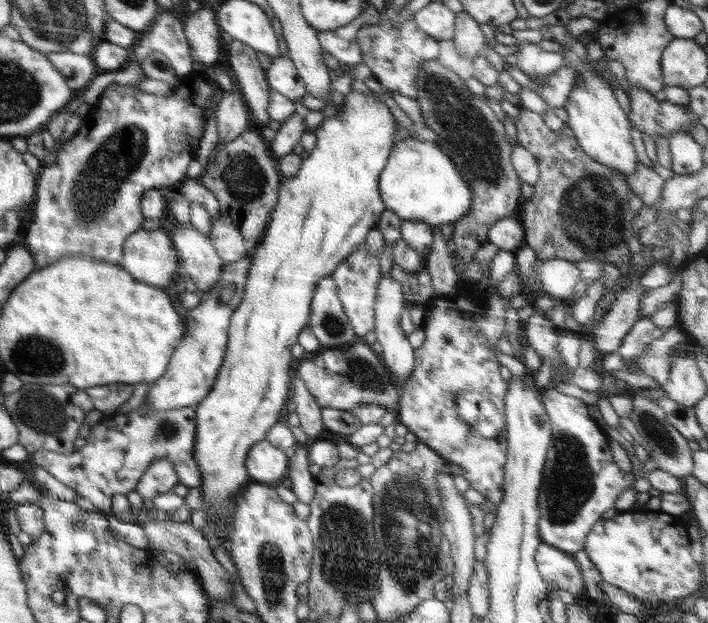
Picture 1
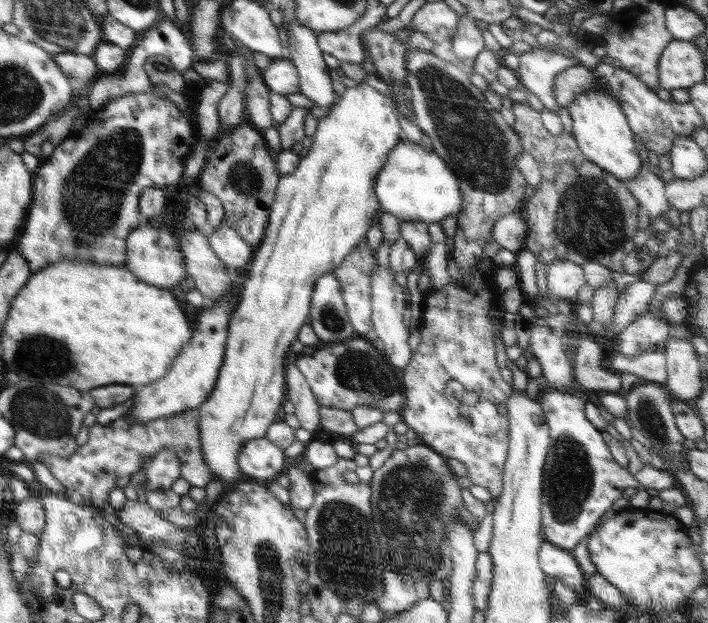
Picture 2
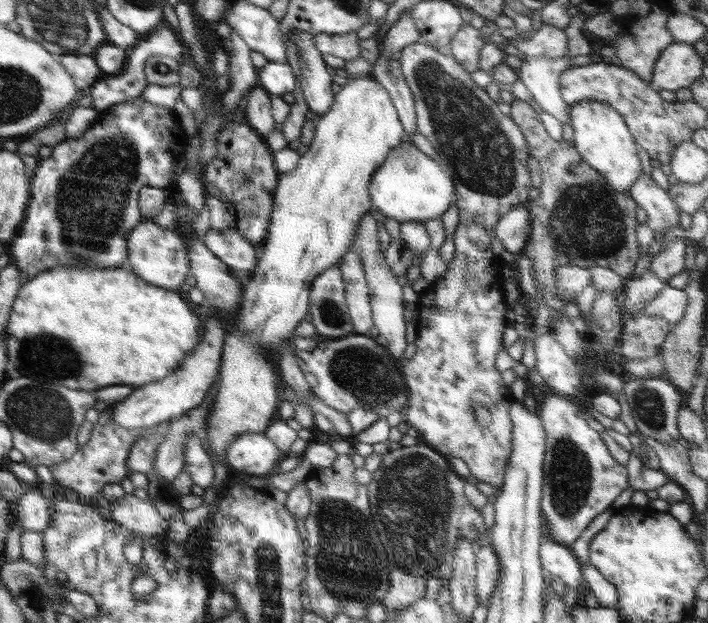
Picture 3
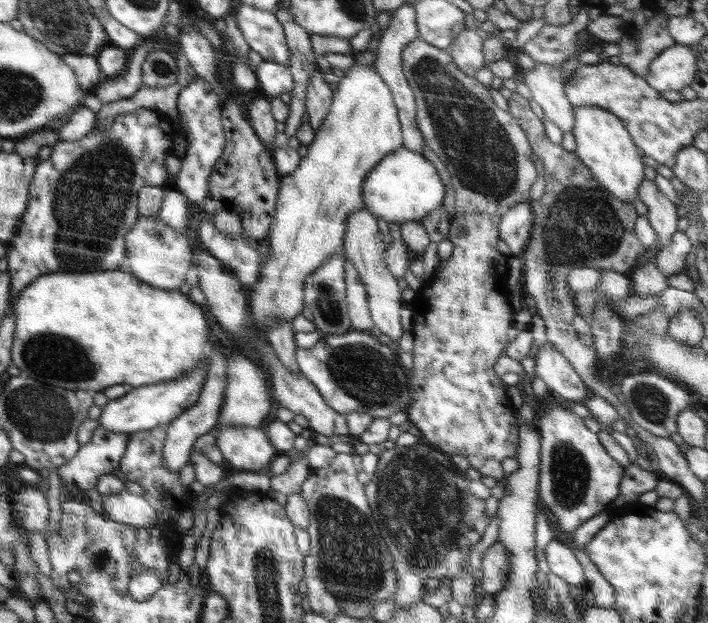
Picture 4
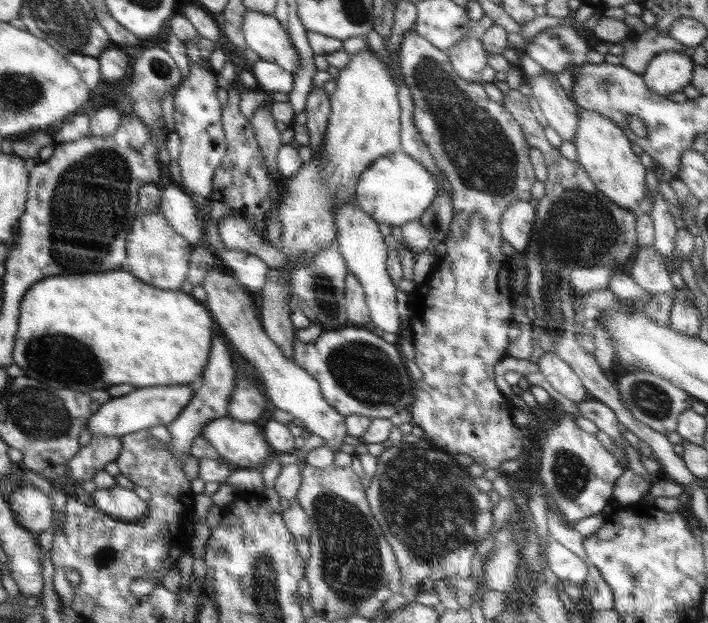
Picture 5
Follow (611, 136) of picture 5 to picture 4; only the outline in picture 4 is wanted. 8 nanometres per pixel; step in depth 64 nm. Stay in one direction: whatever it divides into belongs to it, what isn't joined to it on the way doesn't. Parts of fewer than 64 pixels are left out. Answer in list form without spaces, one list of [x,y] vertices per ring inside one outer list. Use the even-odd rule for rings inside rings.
[[[596,106],[576,107],[573,114],[575,126],[571,132],[577,144],[575,154],[590,169],[602,190],[614,195],[616,199],[634,203],[638,198],[640,181],[645,178],[644,164],[622,120],[612,112]]]

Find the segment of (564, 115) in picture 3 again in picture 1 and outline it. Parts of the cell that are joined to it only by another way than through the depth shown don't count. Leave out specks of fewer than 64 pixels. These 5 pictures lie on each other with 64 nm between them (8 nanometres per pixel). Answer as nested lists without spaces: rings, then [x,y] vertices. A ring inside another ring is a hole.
[[[519,41],[516,51],[517,65],[533,80],[541,80],[563,65],[563,56],[542,49],[540,44]]]

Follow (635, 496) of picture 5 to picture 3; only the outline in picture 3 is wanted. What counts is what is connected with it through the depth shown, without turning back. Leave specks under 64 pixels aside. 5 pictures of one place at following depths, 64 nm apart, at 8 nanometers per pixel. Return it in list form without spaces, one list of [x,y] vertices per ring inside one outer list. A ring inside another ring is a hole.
[[[637,452],[629,453],[628,464],[625,465],[628,473],[628,487],[636,490],[656,490],[660,486],[664,486],[666,482],[671,482],[670,477],[656,467],[644,465],[637,455]]]

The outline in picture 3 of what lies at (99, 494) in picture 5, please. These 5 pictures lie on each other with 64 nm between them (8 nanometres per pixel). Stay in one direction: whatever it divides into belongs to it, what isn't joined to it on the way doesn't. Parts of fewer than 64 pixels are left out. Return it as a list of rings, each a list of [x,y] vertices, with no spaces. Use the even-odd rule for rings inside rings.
[[[125,493],[124,498],[111,501],[110,512],[112,520],[146,538],[167,537],[169,532],[168,521],[148,499]]]

